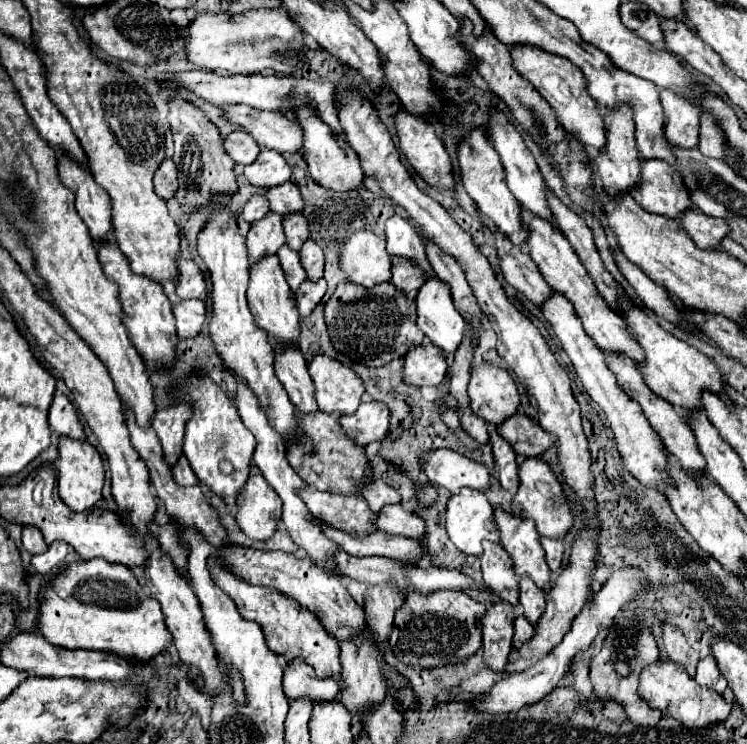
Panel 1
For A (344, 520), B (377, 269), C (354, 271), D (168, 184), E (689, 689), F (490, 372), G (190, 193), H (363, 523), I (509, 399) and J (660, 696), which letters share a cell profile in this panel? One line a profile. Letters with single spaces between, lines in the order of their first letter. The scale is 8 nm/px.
A H
B C
D
E J
F I
G

